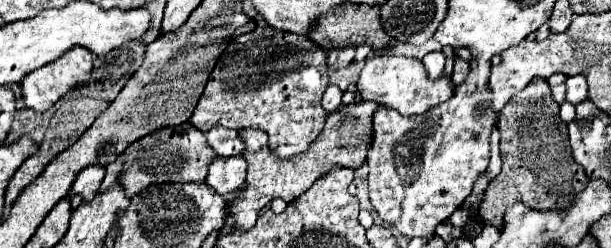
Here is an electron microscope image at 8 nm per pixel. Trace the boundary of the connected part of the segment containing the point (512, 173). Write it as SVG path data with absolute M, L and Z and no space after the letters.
M542 77L532 79L526 89L516 93L498 113L502 171L488 185L476 211L480 223L494 225L500 231L506 209L516 201L522 201L530 209L564 209L572 203L574 195L588 185L588 175L572 159L568 129L558 113L560 107L554 103L550 85Z

